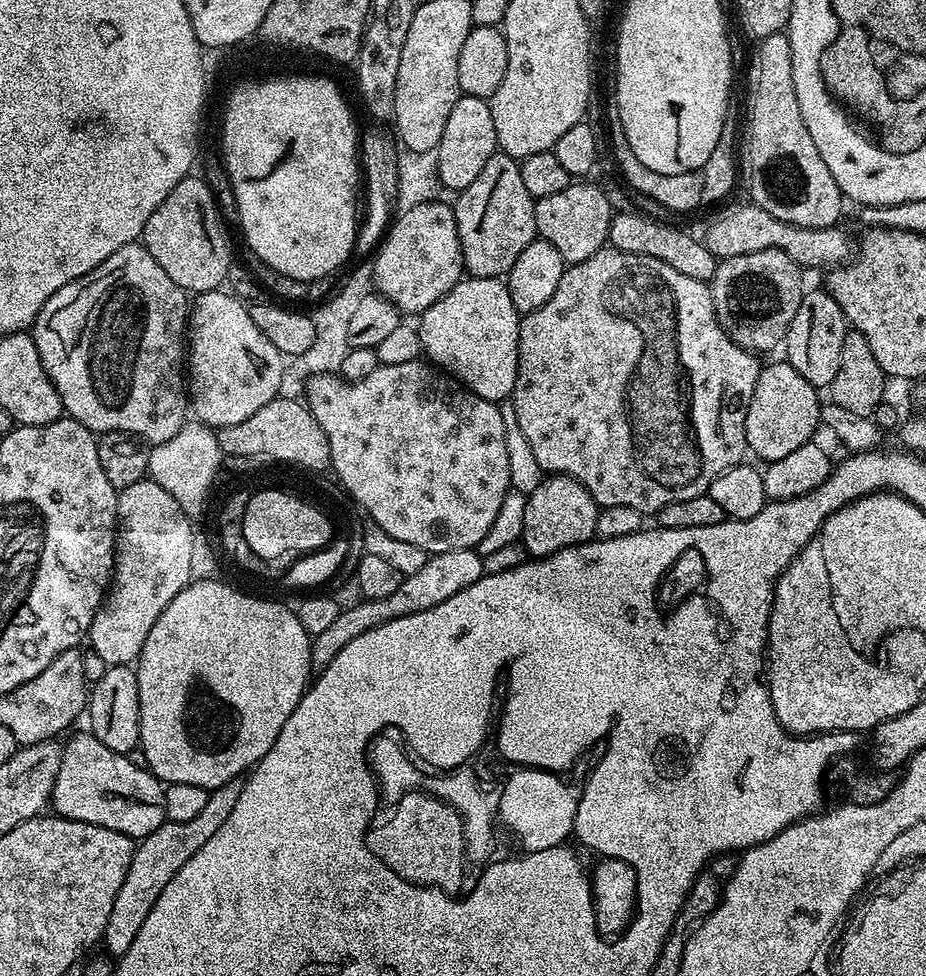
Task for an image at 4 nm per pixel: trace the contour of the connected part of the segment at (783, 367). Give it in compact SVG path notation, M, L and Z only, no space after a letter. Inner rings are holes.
M787 362L761 367L750 406L746 410L746 442L751 455L761 456L764 462L785 458L803 444L809 443L821 427L821 393L794 366Z

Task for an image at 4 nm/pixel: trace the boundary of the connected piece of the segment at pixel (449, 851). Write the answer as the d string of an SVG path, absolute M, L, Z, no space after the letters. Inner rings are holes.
M408 796L376 832L368 833L372 835L368 849L399 876L412 876L412 880L456 880L456 876L460 876L460 819L444 800L436 804L436 800L424 800L424 796Z

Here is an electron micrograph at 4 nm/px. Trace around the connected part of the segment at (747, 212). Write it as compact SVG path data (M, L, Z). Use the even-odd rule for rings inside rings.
M745 202L745 204L732 204L725 212L718 213L716 221L709 226L708 233L703 233L702 239L707 244L708 249L720 260L734 258L738 254L754 254L758 250L779 248L782 254L789 256L793 262L800 265L801 269L824 268L823 270L831 270L837 266L847 264L854 256L854 240L851 240L842 229L843 227L840 226L831 228L790 226L790 222L782 222L778 218L774 218L774 214L766 214L766 210L762 210L758 205Z

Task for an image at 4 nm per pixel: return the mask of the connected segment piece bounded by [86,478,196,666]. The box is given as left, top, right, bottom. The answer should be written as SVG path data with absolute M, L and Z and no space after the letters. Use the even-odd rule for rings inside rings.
M151 478L119 489L116 522L112 579L86 637L87 643L92 643L89 644L91 651L102 658L105 666L131 665L139 657L150 626L158 622L158 614L162 614L192 580L190 556L196 540L193 521Z

